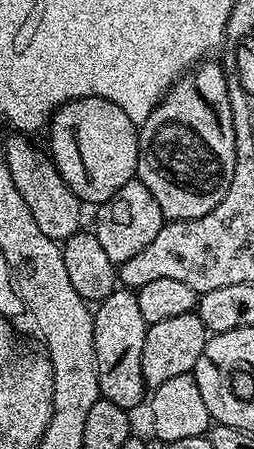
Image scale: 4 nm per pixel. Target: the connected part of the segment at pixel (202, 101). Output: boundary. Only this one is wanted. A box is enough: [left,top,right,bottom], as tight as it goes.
[136,58,236,221]

